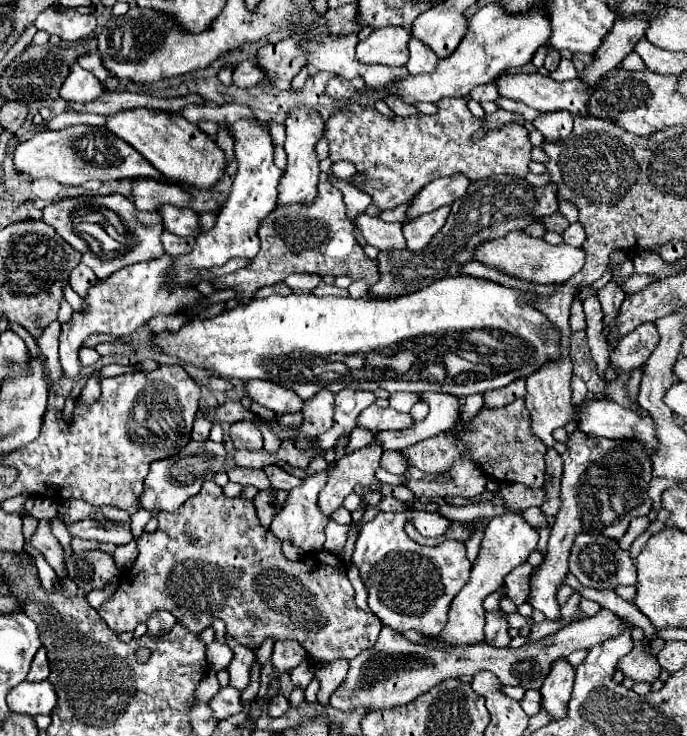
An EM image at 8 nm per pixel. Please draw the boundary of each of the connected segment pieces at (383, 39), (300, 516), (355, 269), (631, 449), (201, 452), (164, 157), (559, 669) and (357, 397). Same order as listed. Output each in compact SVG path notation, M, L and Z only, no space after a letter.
M402 27L374 29L356 47L356 59L360 63L376 63L388 67L402 67L408 61L408 31Z
M322 471L322 473L316 473L312 477L306 477L304 485L290 491L286 505L282 507L282 511L270 523L270 531L280 541L292 541L296 547L300 547L304 551L320 551L322 549L324 539L326 539L324 527L328 523L328 517L320 511L316 499L318 499L318 493L320 493L320 489L324 487L326 481L328 481L328 471Z
M318 183L318 197L310 205L282 205L276 207L268 217L262 219L258 227L258 237L262 241L258 255L246 269L246 277L240 273L228 273L216 277L212 285L216 289L234 289L238 301L248 303L254 299L256 289L264 285L282 283L292 273L318 273L318 275L346 275L352 281L364 279L368 287L380 281L378 261L368 259L362 247L354 239L354 223L346 217L346 205L342 193L330 183Z
M574 431L568 435L566 451L562 453L564 475L560 491L560 511L556 513L556 523L548 539L548 549L544 561L530 575L530 605L546 615L548 621L560 617L560 605L556 601L556 591L564 583L568 573L568 551L572 539L578 533L604 535L608 539L620 541L626 533L630 521L640 515L648 515L652 501L648 497L648 483L652 479L652 461L644 455L644 449L636 441L614 441L584 435Z
M190 441L176 455L168 459L158 459L150 465L144 479L144 491L138 495L138 507L144 511L176 511L186 499L196 495L204 481L210 481L216 473L216 443L194 443Z
M136 107L106 117L106 129L142 153L166 179L182 181L200 189L214 187L224 177L224 153L194 123L178 113Z
M558 659L540 687L542 707L552 715L552 719L562 719L568 711L568 701L574 685L574 669L566 659Z
M340 391L336 393L336 415L334 415L334 425L332 429L320 437L320 447L334 447L336 439L340 433L344 431L352 431L356 427L356 419L358 415L370 407L376 401L374 393L366 393L366 391Z

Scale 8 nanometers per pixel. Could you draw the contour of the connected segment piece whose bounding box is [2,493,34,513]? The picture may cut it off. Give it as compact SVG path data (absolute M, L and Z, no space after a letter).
M26 493L26 497L14 495L12 499L8 499L8 501L2 503L2 509L4 509L4 511L10 511L10 513L12 513L12 511L22 511L22 507L24 507L24 503L26 503L28 499L34 499L34 495L28 495L28 493Z

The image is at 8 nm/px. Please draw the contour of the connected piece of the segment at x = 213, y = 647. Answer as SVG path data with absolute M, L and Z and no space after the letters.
M212 641L210 645L206 645L206 659L208 659L208 665L214 669L214 671L222 671L230 665L234 653L228 645L222 645L218 641Z

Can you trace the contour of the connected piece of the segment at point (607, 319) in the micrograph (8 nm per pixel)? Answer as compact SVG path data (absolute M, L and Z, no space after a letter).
M606 283L606 287L602 287L598 291L598 299L602 303L602 309L604 309L604 327L612 327L614 319L618 317L620 313L620 305L624 301L624 291L620 287L616 287L616 283Z

